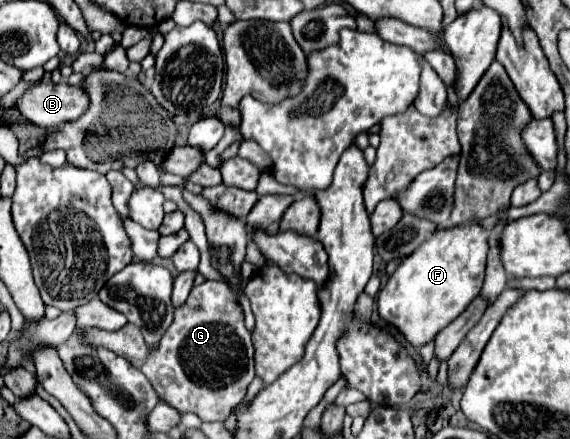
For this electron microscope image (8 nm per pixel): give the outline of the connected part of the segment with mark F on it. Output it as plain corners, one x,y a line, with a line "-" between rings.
475,220
435,232
435,236
427,238
413,254
407,256
407,260
399,264
387,286
379,290
379,316
395,326
413,348
433,342
435,336
451,324
451,320
455,320
473,298
479,296
487,252
489,244
485,230
475,224

